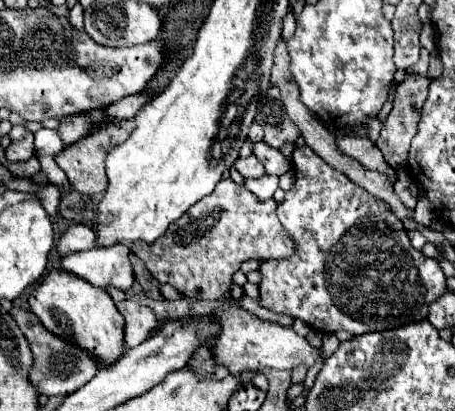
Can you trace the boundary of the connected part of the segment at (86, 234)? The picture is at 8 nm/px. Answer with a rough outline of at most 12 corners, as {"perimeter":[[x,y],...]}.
{"perimeter":[[71,225],[59,239],[57,253],[77,253],[93,247],[95,231]]}

